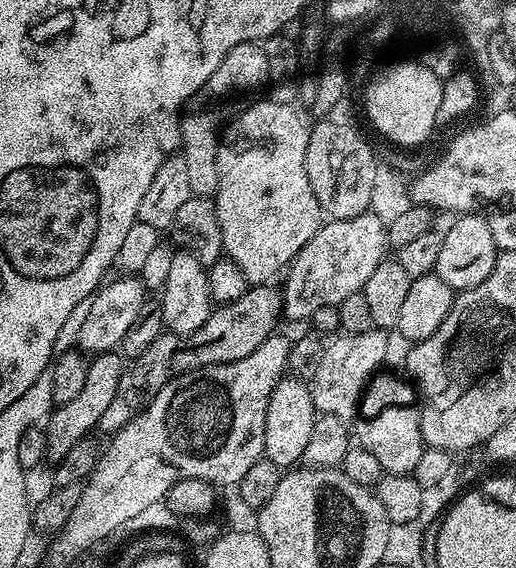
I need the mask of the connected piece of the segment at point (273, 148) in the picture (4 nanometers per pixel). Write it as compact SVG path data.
M254 100L243 109L242 115L238 118L238 134L246 142L258 142L255 146L246 146L242 151L226 150L226 148L218 151L218 168L219 168L219 188L212 197L214 211L220 220L220 232L222 233L222 249L225 257L236 264L236 268L240 268L240 272L244 272L244 280L250 286L265 286L275 281L274 277L281 275L283 271L293 262L294 257L300 252L300 248L304 248L304 244L308 244L308 240L312 240L312 236L316 236L316 232L323 224L324 215L320 204L316 200L316 192L312 192L312 184L308 184L308 172L304 168L304 156L308 152L308 136L310 135L310 126L308 122L302 119L302 114L291 103L286 100L273 100L274 102L258 102Z

